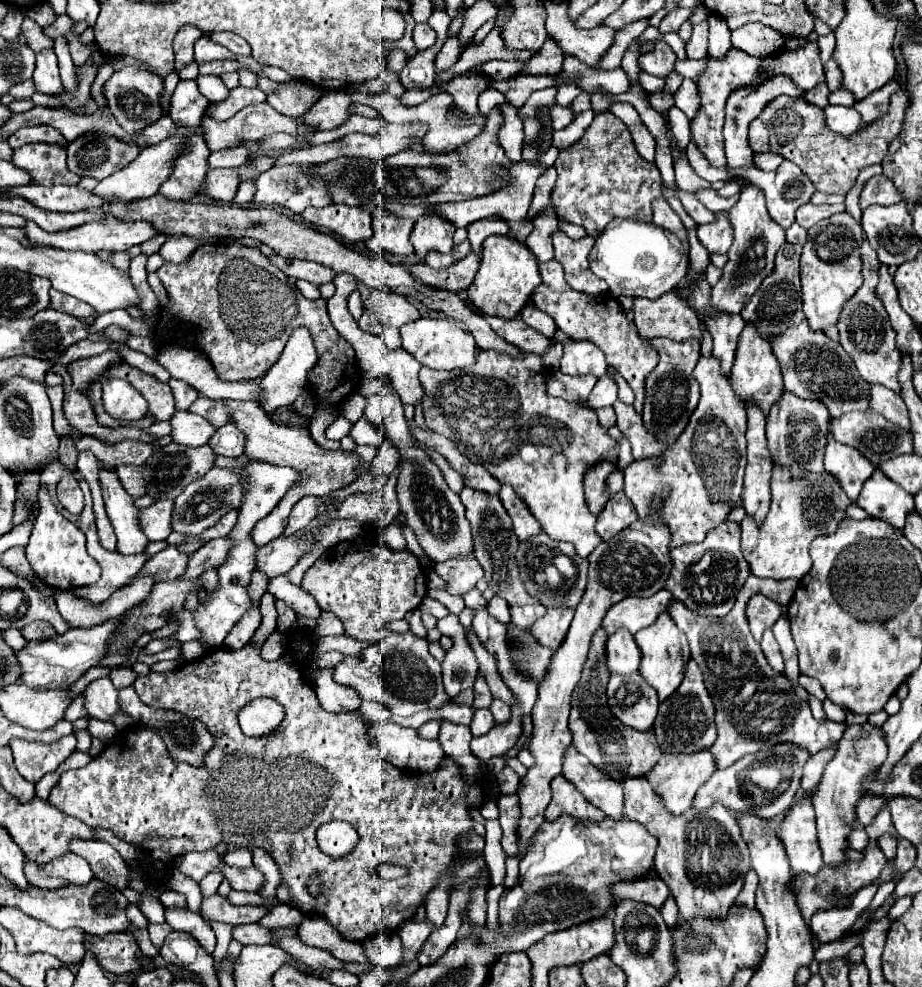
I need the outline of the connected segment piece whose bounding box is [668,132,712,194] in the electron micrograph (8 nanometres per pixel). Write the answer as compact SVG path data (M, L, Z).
M668 132L668 136L670 136L670 142L672 142L672 156L674 156L674 170L676 170L676 184L678 184L678 188L684 190L684 192L690 192L690 194L698 194L698 190L712 188L710 182L706 182L706 180L702 180L702 178L698 178L694 174L694 170L690 168L686 156L674 152L674 138L672 138L670 132Z

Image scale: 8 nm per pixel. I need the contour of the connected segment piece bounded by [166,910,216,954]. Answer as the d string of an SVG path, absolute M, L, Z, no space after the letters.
M166 910L166 922L174 930L190 932L208 954L214 952L214 946L216 946L214 930L210 928L210 924L200 914L190 912L190 910Z

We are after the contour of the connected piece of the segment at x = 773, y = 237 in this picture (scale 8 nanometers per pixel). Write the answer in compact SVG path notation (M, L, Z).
M736 178L736 180L742 182L742 192L740 192L736 206L728 212L728 220L734 230L734 242L728 250L730 260L722 270L722 278L712 288L712 306L718 310L724 310L724 312L730 312L730 314L736 314L744 308L744 304L750 300L750 296L758 290L764 276L772 272L776 250L786 242L782 226L774 224L774 220L770 220L762 188L758 188L756 184L746 182L742 178Z

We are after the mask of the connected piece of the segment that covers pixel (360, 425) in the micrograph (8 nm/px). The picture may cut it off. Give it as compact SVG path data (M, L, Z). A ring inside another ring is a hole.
M366 418L358 420L352 430L350 430L350 438L356 442L356 444L372 444L372 424L366 422Z

